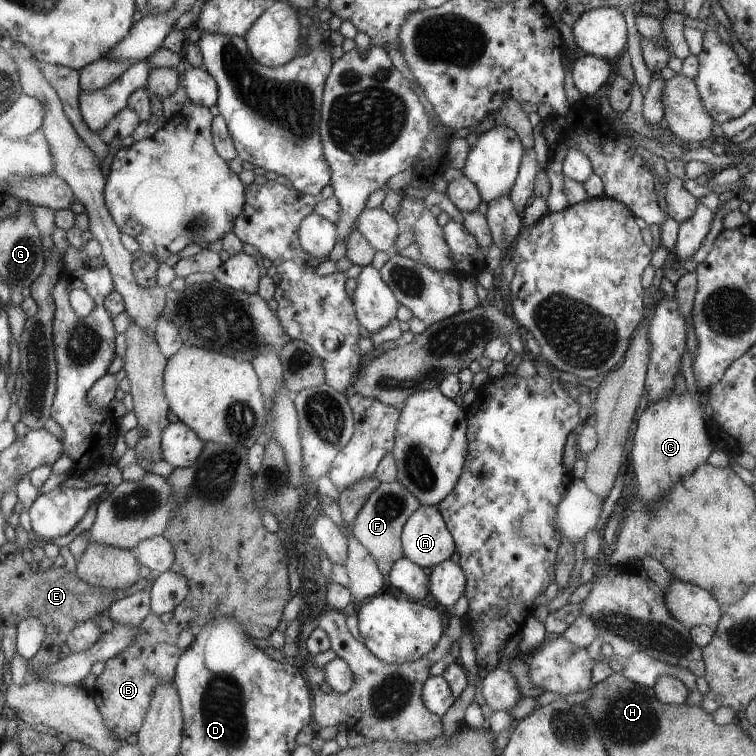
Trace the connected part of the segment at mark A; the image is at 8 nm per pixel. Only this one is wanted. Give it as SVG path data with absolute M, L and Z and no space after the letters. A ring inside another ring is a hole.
M422 505L403 525L403 555L421 568L433 568L455 552L453 539L437 505Z

